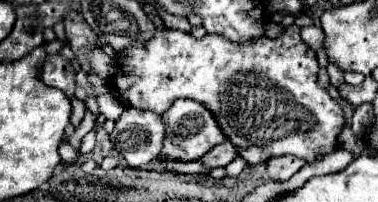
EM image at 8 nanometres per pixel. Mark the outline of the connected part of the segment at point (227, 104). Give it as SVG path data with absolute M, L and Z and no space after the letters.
M296 25L286 27L278 39L266 37L258 43L246 43L246 47L238 47L236 43L230 43L218 35L206 35L198 41L190 33L158 29L146 45L128 47L126 55L128 57L118 63L118 75L114 77L114 85L118 87L120 99L124 103L154 113L166 113L180 97L208 103L208 107L218 115L218 123L222 123L226 137L238 147L240 157L252 165L278 155L294 155L306 163L316 163L340 147L338 137L346 125L344 107L318 83L320 65L316 53L306 43L302 43Z

